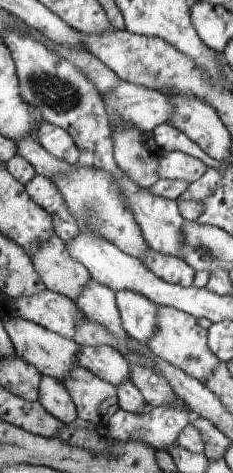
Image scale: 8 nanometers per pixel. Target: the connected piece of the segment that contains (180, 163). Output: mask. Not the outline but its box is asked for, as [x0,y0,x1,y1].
[158,151,207,182]

